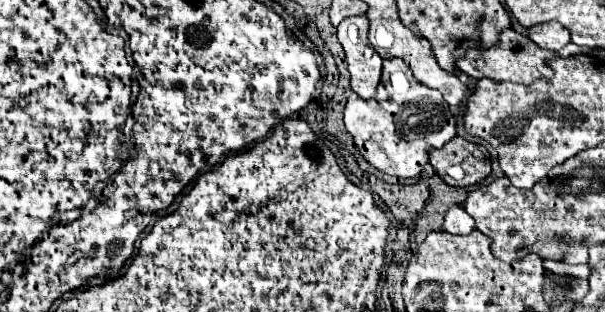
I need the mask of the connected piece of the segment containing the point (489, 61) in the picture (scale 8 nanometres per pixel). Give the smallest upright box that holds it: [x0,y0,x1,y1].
[457,28,555,84]

